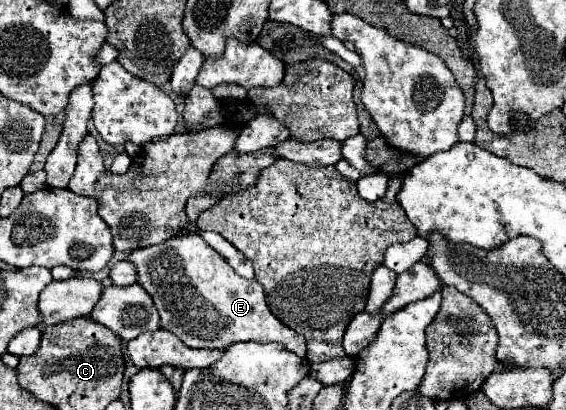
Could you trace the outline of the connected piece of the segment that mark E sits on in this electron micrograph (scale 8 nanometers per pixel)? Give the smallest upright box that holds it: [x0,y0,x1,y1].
[128,235,306,357]

